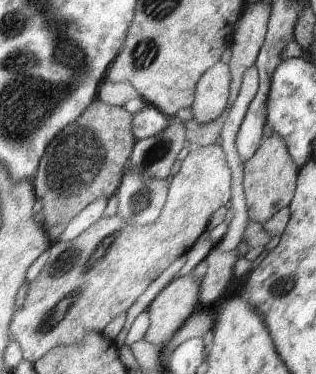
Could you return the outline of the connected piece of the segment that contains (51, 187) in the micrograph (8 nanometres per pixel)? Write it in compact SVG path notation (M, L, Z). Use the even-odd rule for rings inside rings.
M94 101L77 121L62 129L50 146L34 177L38 199L43 201L44 225L55 242L77 215L100 197L116 194L134 145L134 115L124 106Z

